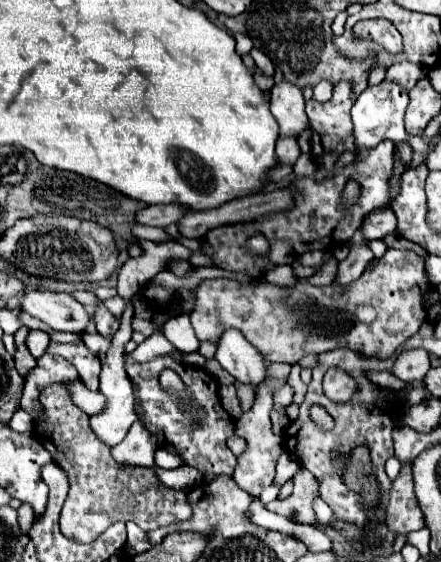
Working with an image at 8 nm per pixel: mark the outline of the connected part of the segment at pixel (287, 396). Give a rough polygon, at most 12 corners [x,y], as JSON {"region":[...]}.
{"region":[[288,383],[274,391],[274,411],[286,415],[294,399]]}

